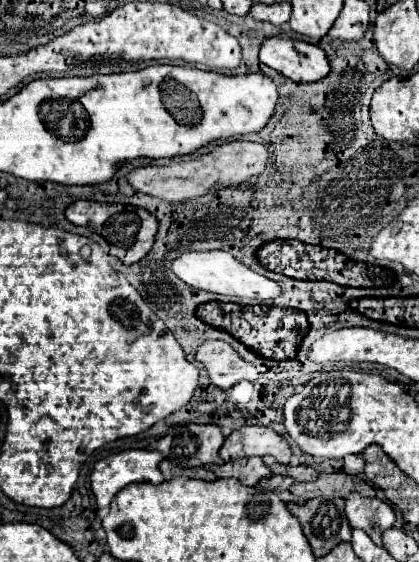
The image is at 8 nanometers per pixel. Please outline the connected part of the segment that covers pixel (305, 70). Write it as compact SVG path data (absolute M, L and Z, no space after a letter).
M265 39L259 51L261 63L277 69L297 83L313 83L329 73L329 61L321 47L299 39Z

